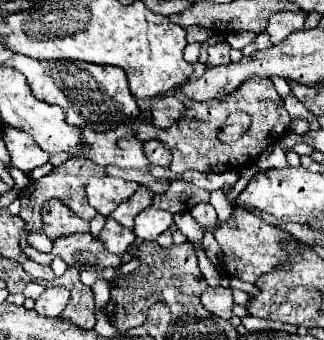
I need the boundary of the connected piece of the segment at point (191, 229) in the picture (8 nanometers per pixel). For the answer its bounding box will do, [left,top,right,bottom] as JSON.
[175,213,205,251]

